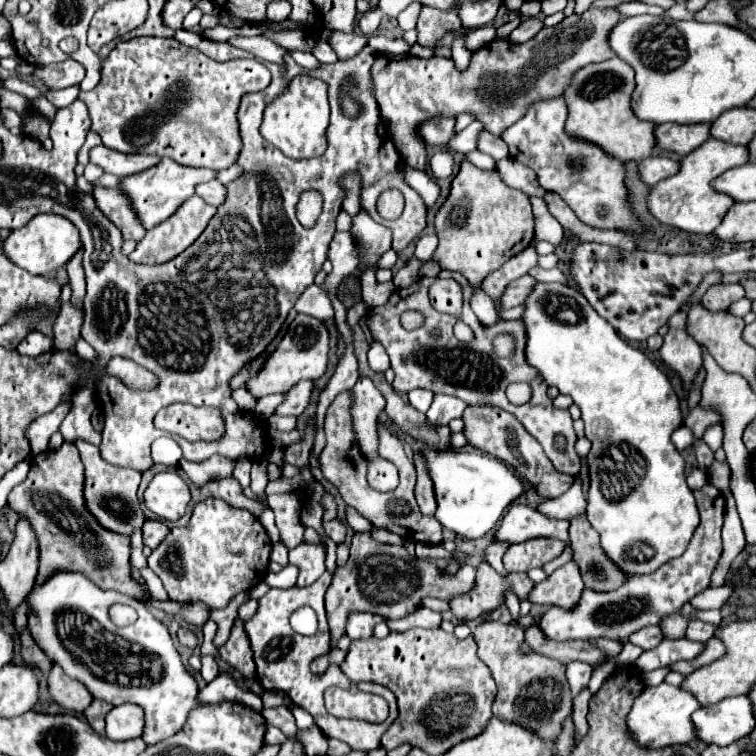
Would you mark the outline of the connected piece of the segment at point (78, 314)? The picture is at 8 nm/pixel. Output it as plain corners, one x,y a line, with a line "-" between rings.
70,302
62,304
60,316
56,318
56,324
54,324
56,348
74,350
74,344
80,338
82,320
84,320
84,312
82,310
76,310

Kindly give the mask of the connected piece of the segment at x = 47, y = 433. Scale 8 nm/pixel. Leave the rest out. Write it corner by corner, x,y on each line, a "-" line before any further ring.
70,402
68,404
58,404
56,410
52,410
50,414
40,416
36,422
32,422
28,426
28,442
30,442
32,456
48,450
50,436
60,430
60,424
66,418
66,414
70,412
70,408
72,408

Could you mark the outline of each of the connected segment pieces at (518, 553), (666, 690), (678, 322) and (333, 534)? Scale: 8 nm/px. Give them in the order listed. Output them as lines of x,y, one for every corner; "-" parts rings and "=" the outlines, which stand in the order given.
534,538
520,544
512,544
504,554
506,572
528,572
532,568
542,568
546,562
558,558
564,552
562,540
=
660,684
646,688
636,700
628,714
628,728
636,742
644,748
666,748
672,744
688,744
696,740
696,730
692,724
692,714
700,708
696,696
682,690
680,686
=
676,312
668,318
668,332
664,336
664,344
660,346
660,356
668,368
680,374
686,390
690,390
692,380
702,366
702,352
696,340
688,336
688,314
=
330,520
330,522
324,522
324,530
326,530
326,534
328,534
334,542
342,542
342,540
346,538
348,526
346,526
342,520

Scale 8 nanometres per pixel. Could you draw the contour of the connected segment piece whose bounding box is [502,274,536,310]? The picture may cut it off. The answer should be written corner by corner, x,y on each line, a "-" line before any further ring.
528,274
522,276
520,280
514,280
514,282
506,288
506,292
504,292
504,296
502,296
502,308
506,310
506,308
524,304
524,300
528,298
528,292
532,292
534,286
536,286
536,280
534,280
532,276
528,276

